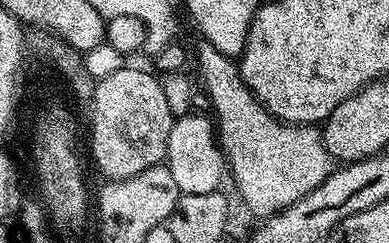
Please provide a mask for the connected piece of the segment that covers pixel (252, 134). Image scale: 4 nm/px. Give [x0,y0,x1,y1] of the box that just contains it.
[197,40,335,219]

